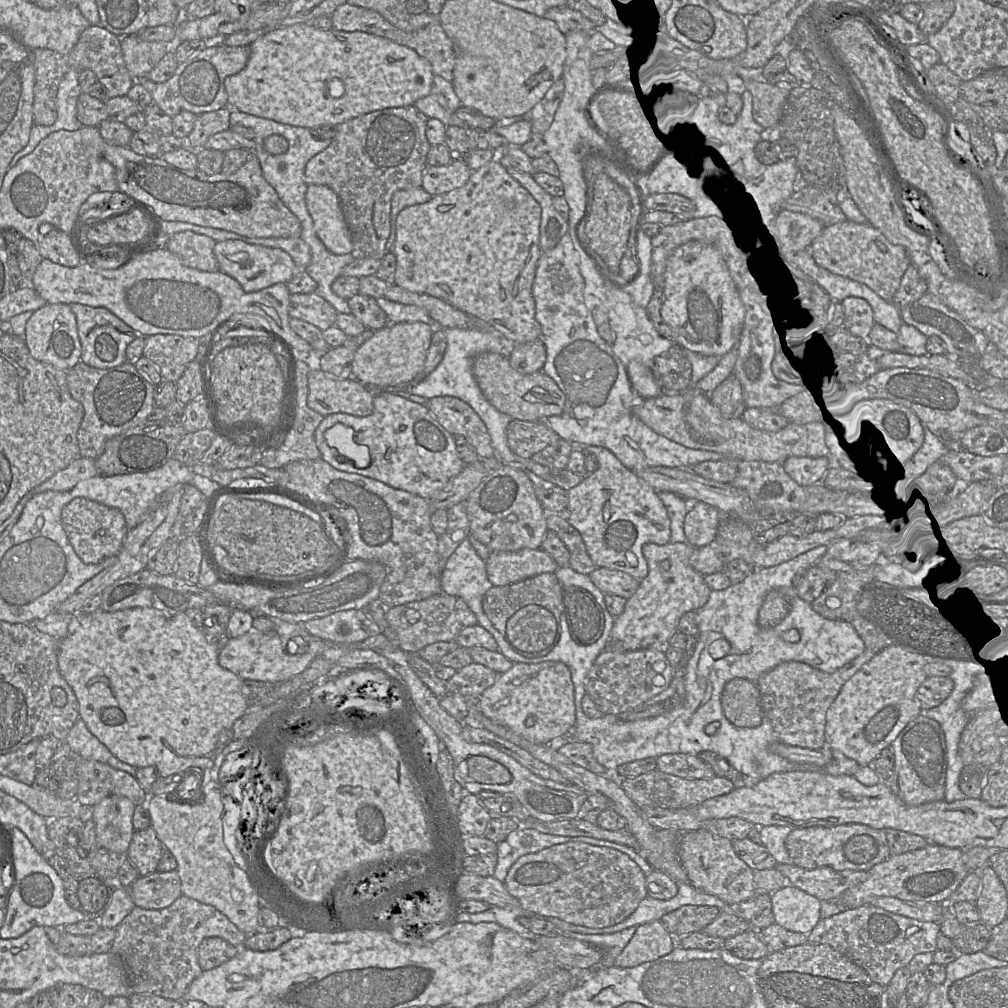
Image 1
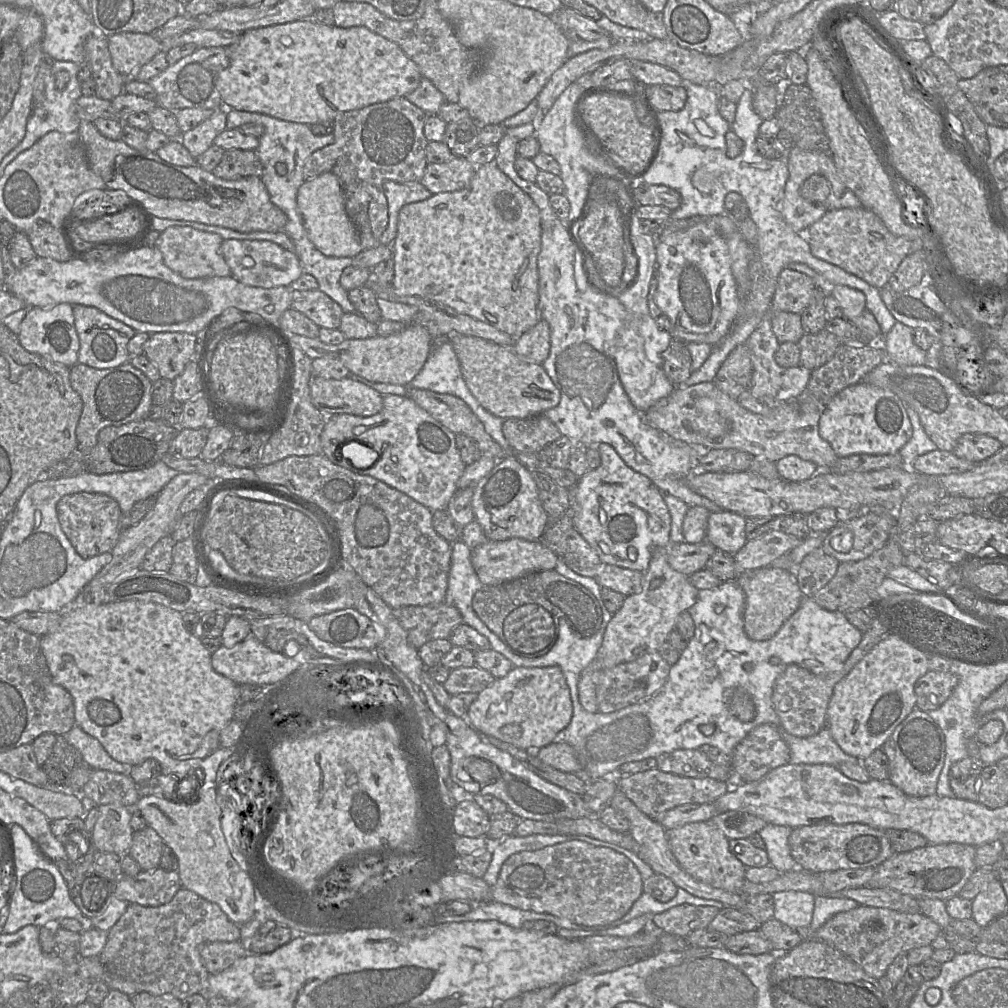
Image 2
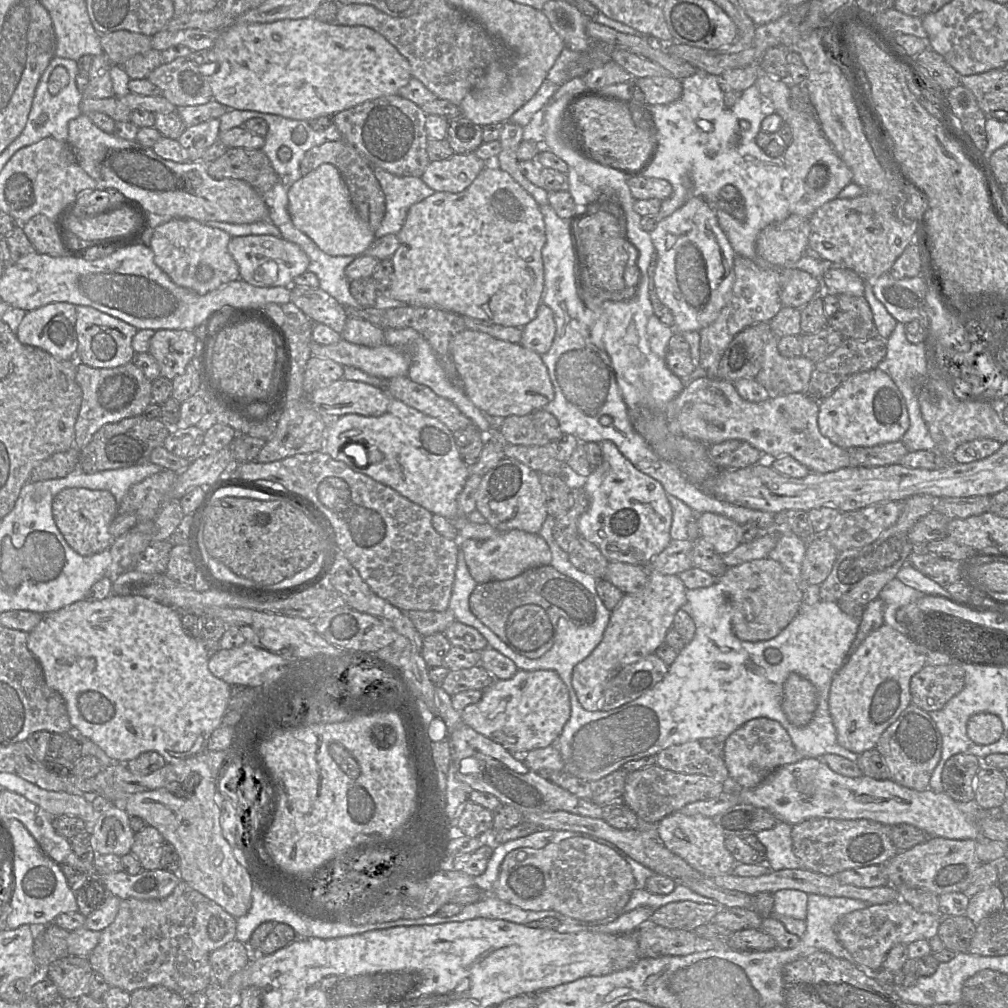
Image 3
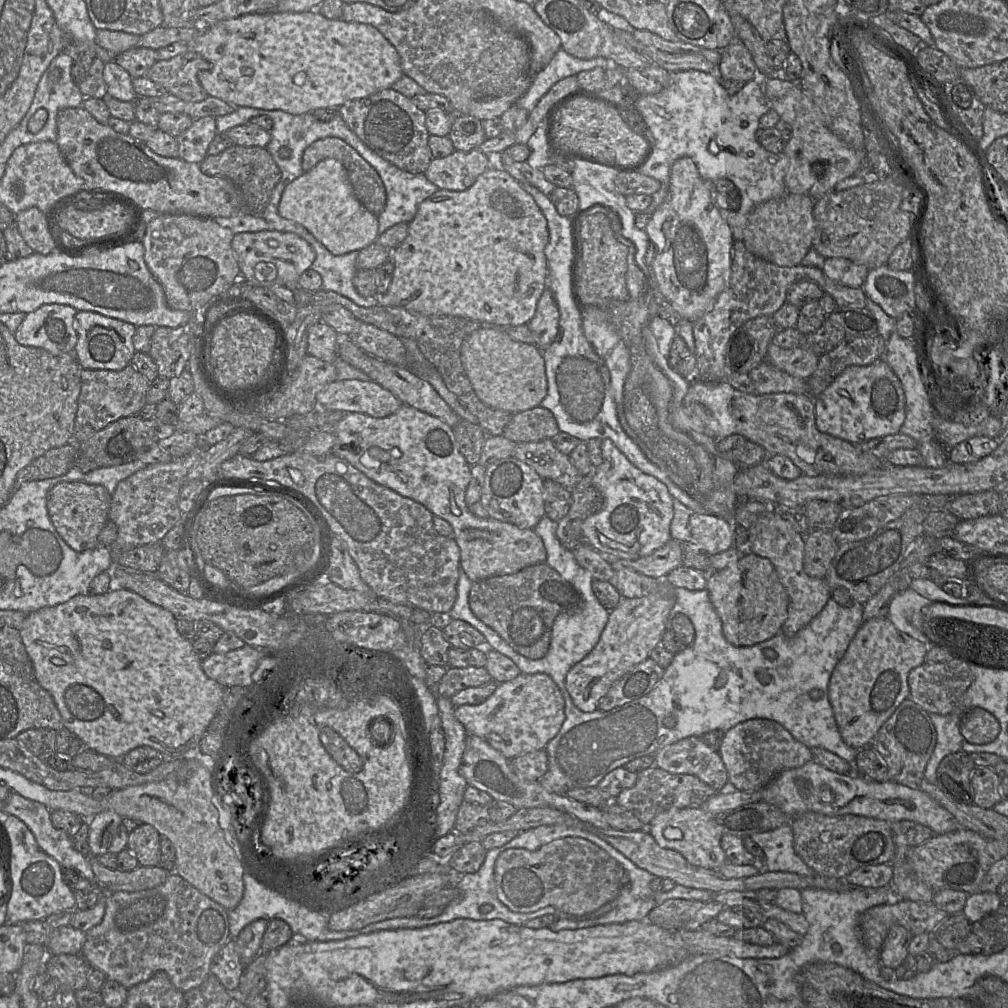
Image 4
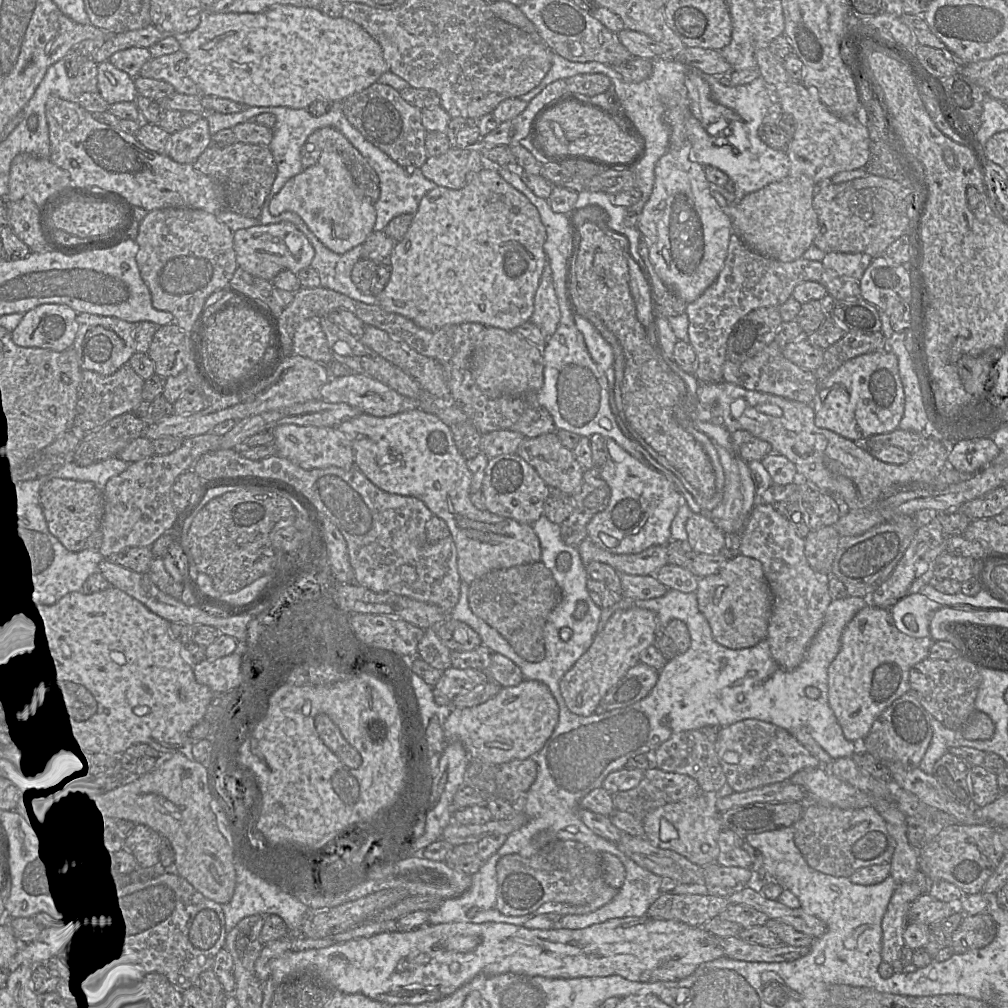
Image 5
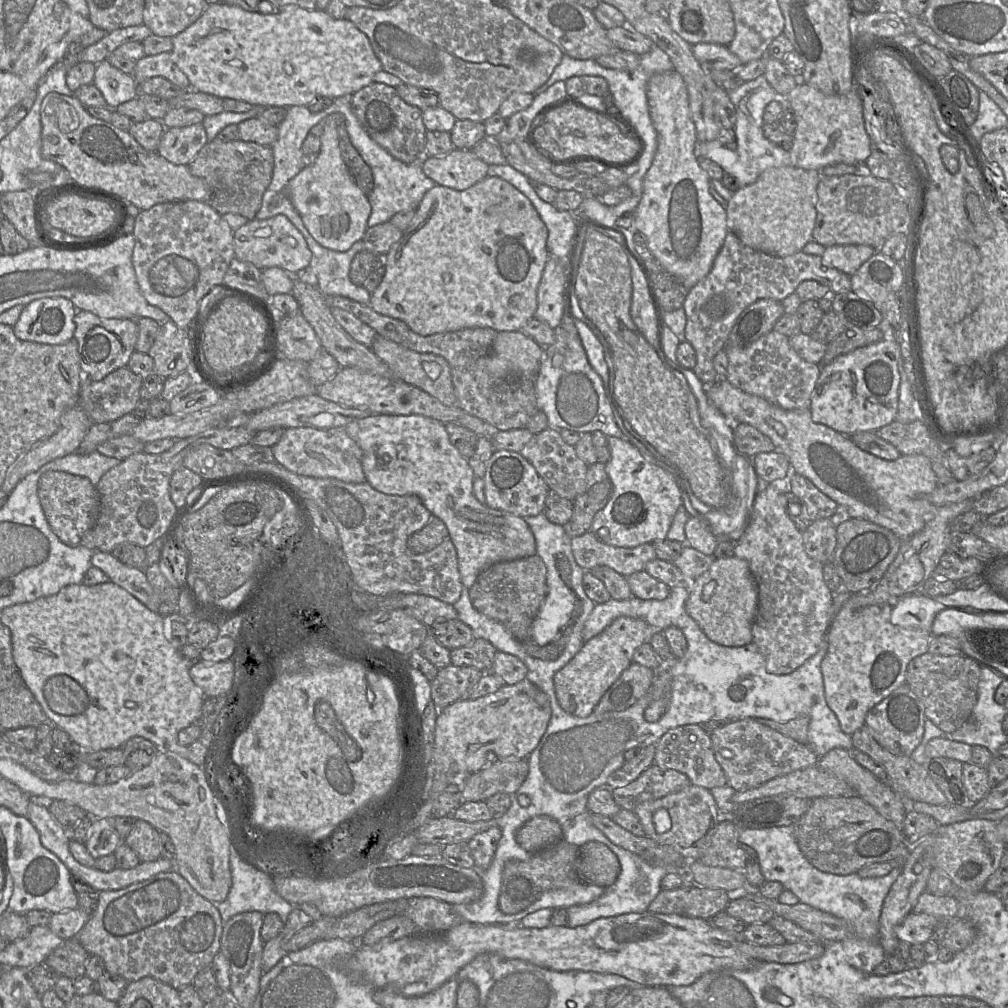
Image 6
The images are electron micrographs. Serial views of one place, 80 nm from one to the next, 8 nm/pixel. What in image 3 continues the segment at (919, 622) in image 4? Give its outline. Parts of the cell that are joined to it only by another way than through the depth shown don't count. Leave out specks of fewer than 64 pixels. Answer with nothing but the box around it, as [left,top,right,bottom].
[879,578,924,635]

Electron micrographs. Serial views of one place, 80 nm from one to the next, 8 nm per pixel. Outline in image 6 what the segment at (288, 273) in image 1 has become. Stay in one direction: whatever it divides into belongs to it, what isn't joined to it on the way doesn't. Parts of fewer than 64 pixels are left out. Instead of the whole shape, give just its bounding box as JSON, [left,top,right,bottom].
[233,215,312,275]

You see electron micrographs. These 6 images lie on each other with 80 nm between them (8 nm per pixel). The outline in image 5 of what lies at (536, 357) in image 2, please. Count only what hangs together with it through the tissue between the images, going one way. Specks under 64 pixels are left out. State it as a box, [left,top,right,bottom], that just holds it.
[530,264,561,338]

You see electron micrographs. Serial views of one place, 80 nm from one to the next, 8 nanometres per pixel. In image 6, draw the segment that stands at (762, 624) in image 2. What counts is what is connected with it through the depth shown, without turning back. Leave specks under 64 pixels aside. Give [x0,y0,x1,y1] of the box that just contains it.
[687,556,758,647]

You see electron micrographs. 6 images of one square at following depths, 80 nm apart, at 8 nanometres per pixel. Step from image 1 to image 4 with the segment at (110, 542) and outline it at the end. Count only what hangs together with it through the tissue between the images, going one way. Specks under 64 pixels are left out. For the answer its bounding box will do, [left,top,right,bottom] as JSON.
[47,482,111,552]

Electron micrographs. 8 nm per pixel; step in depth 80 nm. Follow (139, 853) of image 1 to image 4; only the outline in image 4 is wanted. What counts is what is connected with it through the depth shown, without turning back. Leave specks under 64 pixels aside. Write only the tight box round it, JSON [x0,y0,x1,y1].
[127,824,161,866]

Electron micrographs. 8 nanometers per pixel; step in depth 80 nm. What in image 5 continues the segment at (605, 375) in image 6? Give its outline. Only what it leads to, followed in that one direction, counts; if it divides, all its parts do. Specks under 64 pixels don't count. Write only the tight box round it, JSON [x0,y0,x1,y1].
[574,311,615,395]

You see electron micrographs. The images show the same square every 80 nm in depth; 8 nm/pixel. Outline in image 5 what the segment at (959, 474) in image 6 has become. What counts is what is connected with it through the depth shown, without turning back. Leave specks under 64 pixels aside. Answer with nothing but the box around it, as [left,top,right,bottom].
[948,436,1000,473]

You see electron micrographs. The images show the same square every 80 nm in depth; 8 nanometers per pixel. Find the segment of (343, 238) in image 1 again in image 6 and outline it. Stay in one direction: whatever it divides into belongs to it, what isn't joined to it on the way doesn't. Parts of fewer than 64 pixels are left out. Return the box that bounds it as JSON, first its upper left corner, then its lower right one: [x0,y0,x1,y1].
[285,125,372,252]

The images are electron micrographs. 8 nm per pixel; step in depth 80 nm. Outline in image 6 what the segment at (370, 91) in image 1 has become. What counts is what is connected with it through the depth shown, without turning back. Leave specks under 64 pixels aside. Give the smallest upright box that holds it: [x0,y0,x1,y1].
[171,2,382,107]

